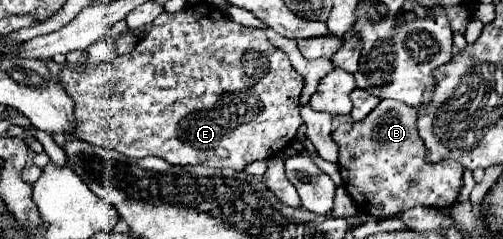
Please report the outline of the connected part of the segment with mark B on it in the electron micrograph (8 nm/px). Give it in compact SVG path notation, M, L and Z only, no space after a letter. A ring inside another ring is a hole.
M383 99L363 121L353 127L339 127L333 139L339 145L339 171L345 189L359 211L377 219L389 219L417 205L445 209L457 201L463 165L457 161L431 165L423 159L423 141L417 135L417 111L401 101Z

